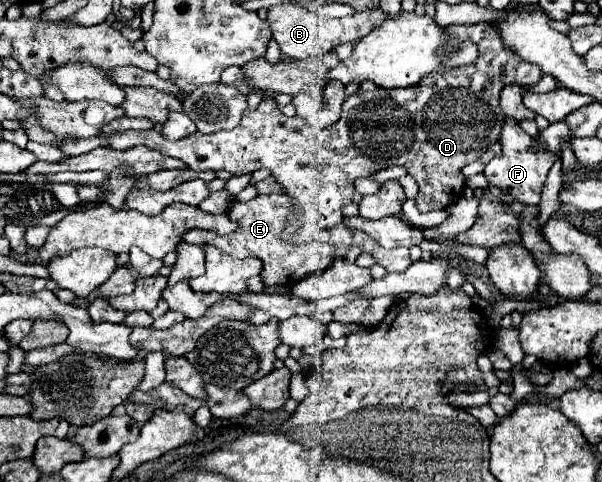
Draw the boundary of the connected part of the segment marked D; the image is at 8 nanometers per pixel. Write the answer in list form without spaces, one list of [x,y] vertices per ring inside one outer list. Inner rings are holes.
[[[492,23],[450,25],[448,31],[456,39],[472,39],[480,51],[478,61],[456,71],[428,75],[420,87],[396,91],[358,91],[342,103],[342,117],[320,133],[308,129],[300,117],[286,117],[280,113],[276,101],[268,97],[256,111],[246,111],[238,127],[232,131],[218,131],[204,135],[196,131],[178,141],[168,141],[160,131],[124,131],[108,137],[110,149],[128,149],[132,145],[146,145],[164,155],[182,159],[190,169],[226,169],[232,175],[246,175],[258,169],[268,169],[290,195],[290,211],[284,219],[282,239],[292,245],[310,241],[336,243],[338,255],[348,245],[364,247],[366,233],[346,227],[342,207],[352,201],[354,179],[378,173],[390,165],[402,165],[418,183],[420,191],[416,207],[420,213],[446,209],[462,197],[464,177],[462,167],[476,161],[488,147],[492,147],[502,133],[506,115],[500,107],[500,91],[508,83],[534,87],[542,79],[536,65],[524,63],[512,55],[500,41]]]

